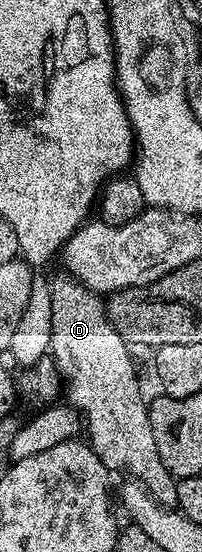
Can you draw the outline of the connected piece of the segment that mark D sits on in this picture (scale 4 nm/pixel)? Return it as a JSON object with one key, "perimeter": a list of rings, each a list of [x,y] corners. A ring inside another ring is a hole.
{"perimeter":[[[67,273],[53,278],[51,286],[53,333],[50,353],[56,370],[67,384],[67,402],[86,424],[92,450],[102,460],[117,459],[128,470],[127,474],[140,480],[159,503],[175,504],[177,479],[166,465],[162,465],[162,457],[158,457],[154,429],[150,429],[148,403],[140,392],[140,379],[128,356],[129,344],[112,328],[105,300]]]}

